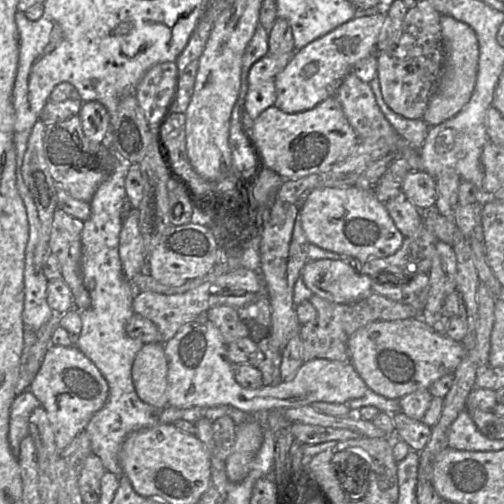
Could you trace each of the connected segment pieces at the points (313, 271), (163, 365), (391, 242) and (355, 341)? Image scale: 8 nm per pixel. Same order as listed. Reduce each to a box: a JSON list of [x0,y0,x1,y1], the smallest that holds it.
[[301,260,372,304],[132,344,168,410],[300,185,404,261],[348,318,465,399]]

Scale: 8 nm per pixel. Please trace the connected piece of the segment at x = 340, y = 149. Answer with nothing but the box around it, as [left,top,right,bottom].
[252,96,359,180]

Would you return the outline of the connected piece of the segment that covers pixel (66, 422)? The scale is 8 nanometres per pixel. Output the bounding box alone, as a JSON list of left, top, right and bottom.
[28,345,109,455]

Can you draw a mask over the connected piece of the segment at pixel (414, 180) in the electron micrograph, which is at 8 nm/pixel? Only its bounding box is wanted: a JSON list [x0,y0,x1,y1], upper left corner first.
[402,170,436,211]

